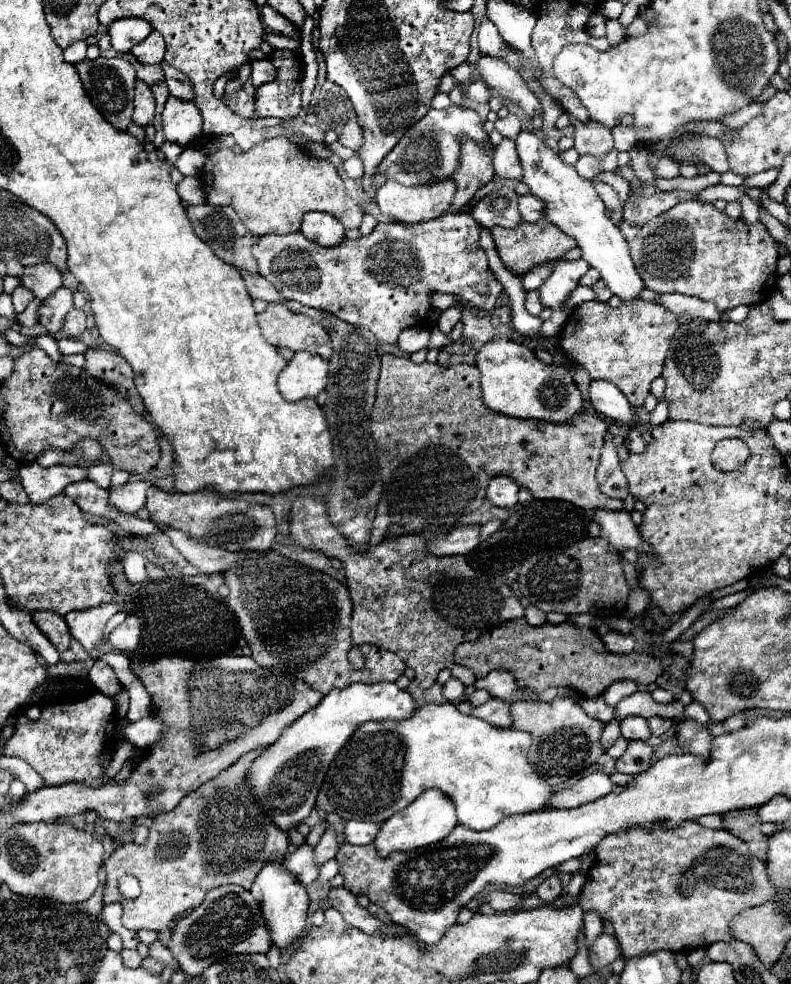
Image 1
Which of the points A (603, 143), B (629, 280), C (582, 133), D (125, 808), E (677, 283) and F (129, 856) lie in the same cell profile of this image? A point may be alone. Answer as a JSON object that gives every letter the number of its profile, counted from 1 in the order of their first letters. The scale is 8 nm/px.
{"A":1,"B":2,"C":1,"D":3,"E":4,"F":5}

